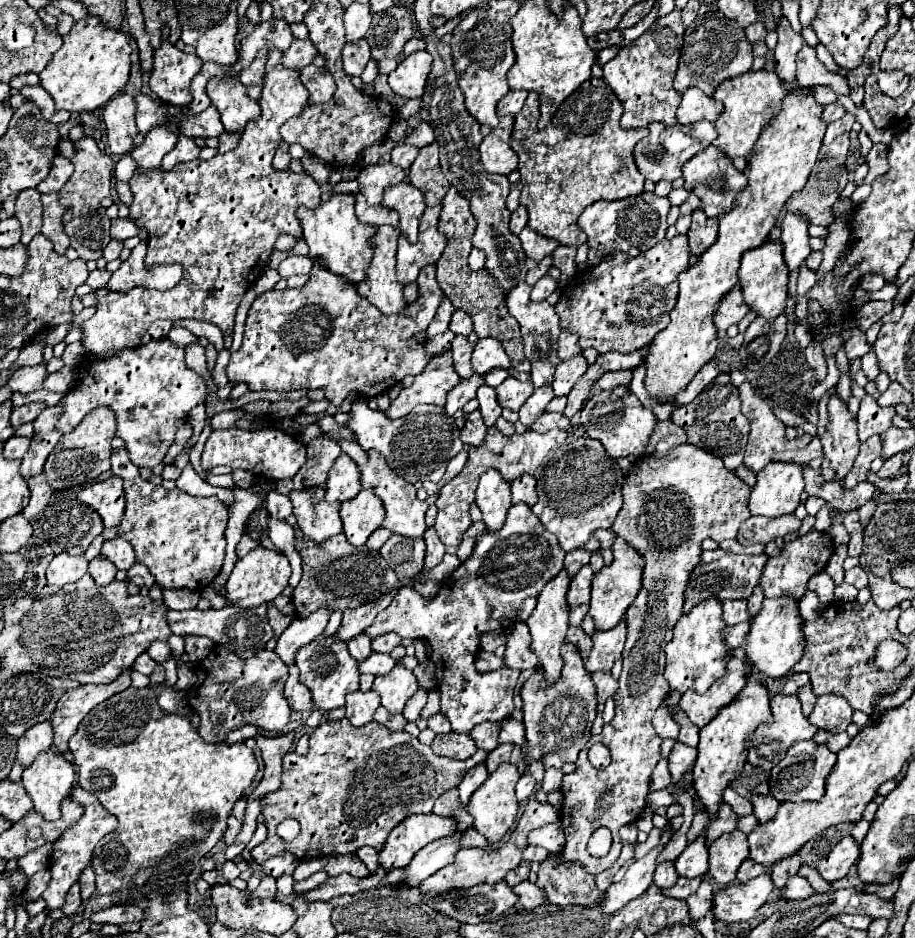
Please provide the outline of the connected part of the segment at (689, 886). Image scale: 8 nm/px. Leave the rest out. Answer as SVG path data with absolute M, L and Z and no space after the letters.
M678 878L678 882L672 886L672 888L666 888L662 890L662 894L666 896L672 896L672 898L678 898L678 900L686 900L690 894L696 892L696 888L700 886L702 878Z

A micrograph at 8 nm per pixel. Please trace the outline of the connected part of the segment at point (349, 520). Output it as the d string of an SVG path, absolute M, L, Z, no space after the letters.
M360 490L354 500L342 502L340 518L348 542L354 546L362 546L366 544L368 536L382 526L384 508L376 494L372 494L372 490Z

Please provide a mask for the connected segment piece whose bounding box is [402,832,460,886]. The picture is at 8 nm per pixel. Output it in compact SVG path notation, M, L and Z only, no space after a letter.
M456 832L452 838L442 838L424 846L406 866L402 882L406 886L420 886L422 880L436 874L440 868L452 862L458 848L458 840L460 840L460 832Z

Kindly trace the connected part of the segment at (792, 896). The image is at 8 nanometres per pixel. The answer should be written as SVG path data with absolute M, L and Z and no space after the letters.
M802 876L788 878L784 890L780 890L780 898L784 898L784 900L802 900L802 898L808 898L812 894L814 894L812 886Z

